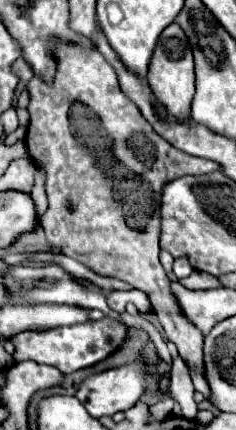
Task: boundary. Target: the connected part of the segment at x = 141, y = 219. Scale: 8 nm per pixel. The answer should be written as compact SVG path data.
M63 48L59 52L59 72L51 86L43 84L37 76L27 84L29 90L29 114L31 122L27 128L25 144L29 156L37 168L47 172L45 192L49 198L49 210L41 218L47 242L59 248L61 254L85 264L99 276L111 276L123 280L137 290L151 296L155 314L167 334L177 346L179 356L191 370L205 374L203 362L203 334L183 320L171 292L167 292L169 278L159 262L159 232L161 232L161 194L165 184L187 174L211 174L219 170L219 164L207 158L195 158L179 152L153 126L143 118L139 108L119 88L117 72L99 54L87 52L85 48Z

